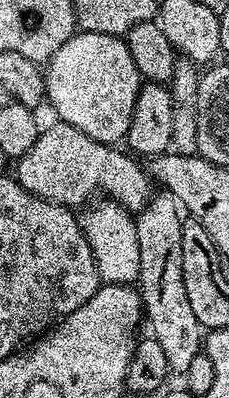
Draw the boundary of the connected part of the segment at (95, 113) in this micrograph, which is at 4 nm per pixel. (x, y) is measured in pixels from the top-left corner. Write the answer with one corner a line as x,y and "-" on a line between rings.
87,32
73,34
72,38
66,40
66,44
62,44
62,48
58,48
58,52
54,52
54,56
48,59
44,70
46,102
47,105
52,105
55,117
86,132
86,136
109,144
119,143
130,128
131,116
135,110
141,85
140,70
134,64
134,56
130,56
127,41
115,34

